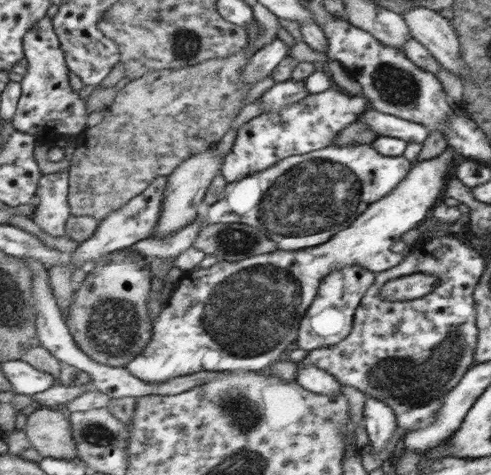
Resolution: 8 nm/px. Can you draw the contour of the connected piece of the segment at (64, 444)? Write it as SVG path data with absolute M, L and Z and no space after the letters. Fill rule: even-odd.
M46 407L37 409L27 417L25 433L44 458L79 458L72 421L69 416L65 417L60 410Z

